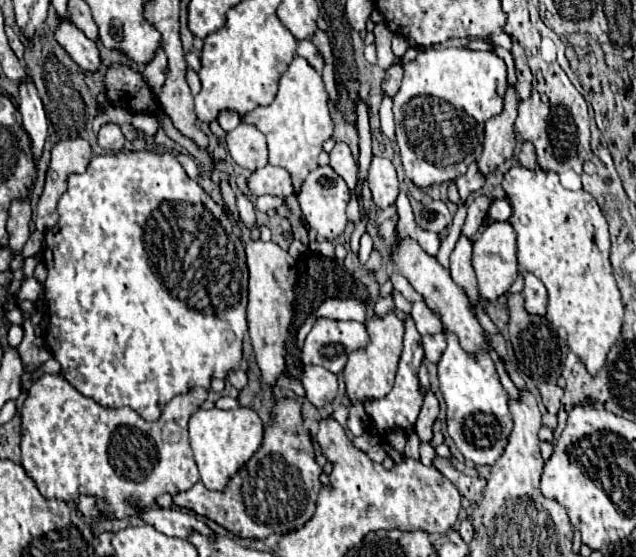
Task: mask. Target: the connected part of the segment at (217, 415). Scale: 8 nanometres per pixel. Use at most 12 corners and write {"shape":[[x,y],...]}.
{"shape":[[248,407],[198,409],[190,447],[200,481],[226,491],[260,449]]}

